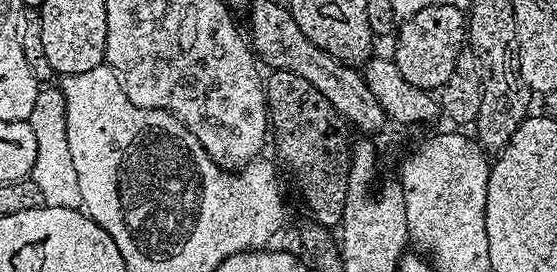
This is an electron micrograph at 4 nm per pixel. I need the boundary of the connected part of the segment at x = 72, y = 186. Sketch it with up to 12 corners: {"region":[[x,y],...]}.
{"region":[[42,86],[27,122],[37,138],[31,177],[46,204],[78,210],[60,86]]}

